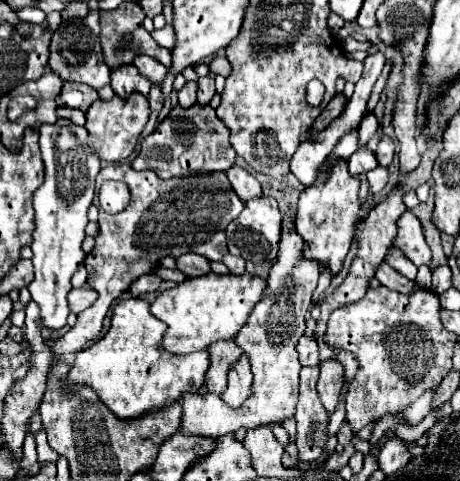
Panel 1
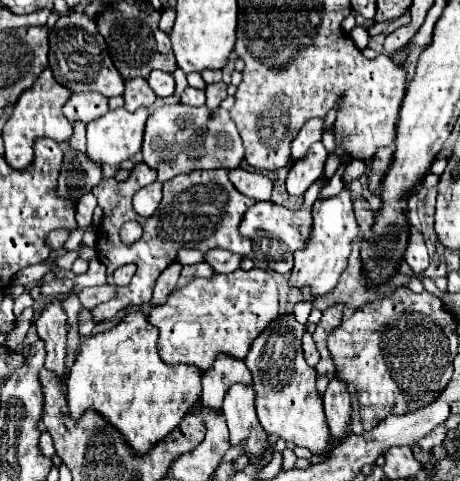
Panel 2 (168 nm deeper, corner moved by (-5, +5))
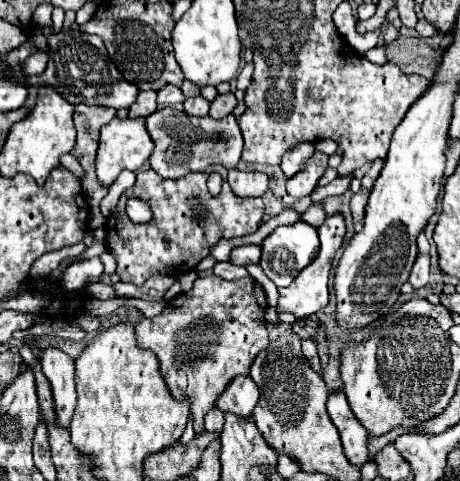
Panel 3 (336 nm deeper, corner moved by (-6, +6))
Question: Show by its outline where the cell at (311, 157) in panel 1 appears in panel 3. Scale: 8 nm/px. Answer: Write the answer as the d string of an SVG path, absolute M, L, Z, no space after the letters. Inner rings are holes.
M314 152L314 156L304 164L304 168L286 182L288 194L296 200L310 196L310 192L318 186L318 180L328 168L328 156L322 152Z

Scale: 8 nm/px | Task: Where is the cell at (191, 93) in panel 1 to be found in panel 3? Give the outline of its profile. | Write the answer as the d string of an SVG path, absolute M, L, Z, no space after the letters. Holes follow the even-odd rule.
M196 96L196 98L188 98L184 102L184 110L190 114L190 116L208 116L208 108L210 108L210 102L202 96Z

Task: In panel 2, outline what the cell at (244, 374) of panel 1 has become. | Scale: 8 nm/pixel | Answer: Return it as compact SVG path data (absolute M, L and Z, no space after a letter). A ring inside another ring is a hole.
M231 385L223 401L223 415L231 433L231 445L243 445L245 453L261 453L267 433L255 415L253 385Z

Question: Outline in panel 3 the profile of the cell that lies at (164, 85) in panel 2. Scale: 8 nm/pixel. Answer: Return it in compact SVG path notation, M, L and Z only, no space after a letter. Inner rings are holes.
M164 86L158 92L160 106L178 106L178 104L184 104L184 100L186 100L186 96L182 94L182 90L178 86Z

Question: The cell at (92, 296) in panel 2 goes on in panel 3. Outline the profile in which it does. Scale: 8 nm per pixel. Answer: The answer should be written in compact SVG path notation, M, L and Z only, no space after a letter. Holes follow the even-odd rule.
M154 274L142 286L118 282L118 284L114 284L114 290L120 296L134 296L134 298L142 298L142 300L162 300L164 294L168 292L168 288L174 282L176 282L174 276L158 276L158 274Z

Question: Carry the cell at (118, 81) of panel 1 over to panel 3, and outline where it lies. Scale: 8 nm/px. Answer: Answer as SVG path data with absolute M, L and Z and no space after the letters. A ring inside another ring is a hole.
M140 92L136 104L130 108L128 118L146 118L158 110L156 92Z

